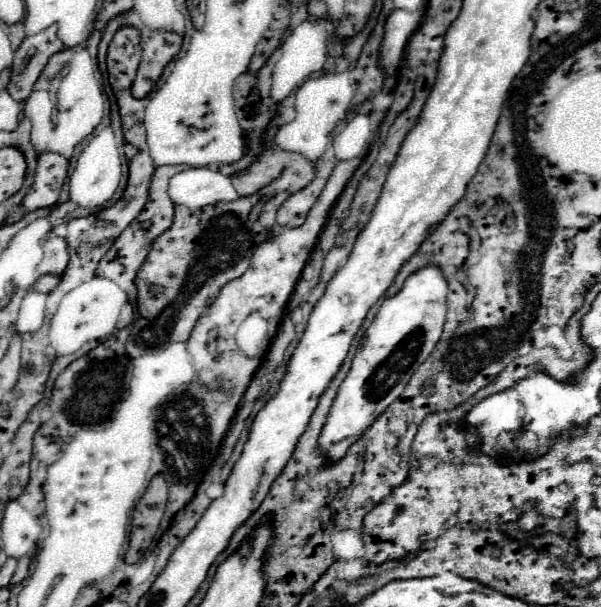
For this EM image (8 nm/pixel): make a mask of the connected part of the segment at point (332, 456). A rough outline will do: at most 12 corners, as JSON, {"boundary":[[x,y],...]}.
{"boundary":[[436,266],[382,302],[340,384],[320,450],[340,462],[432,354]]}

